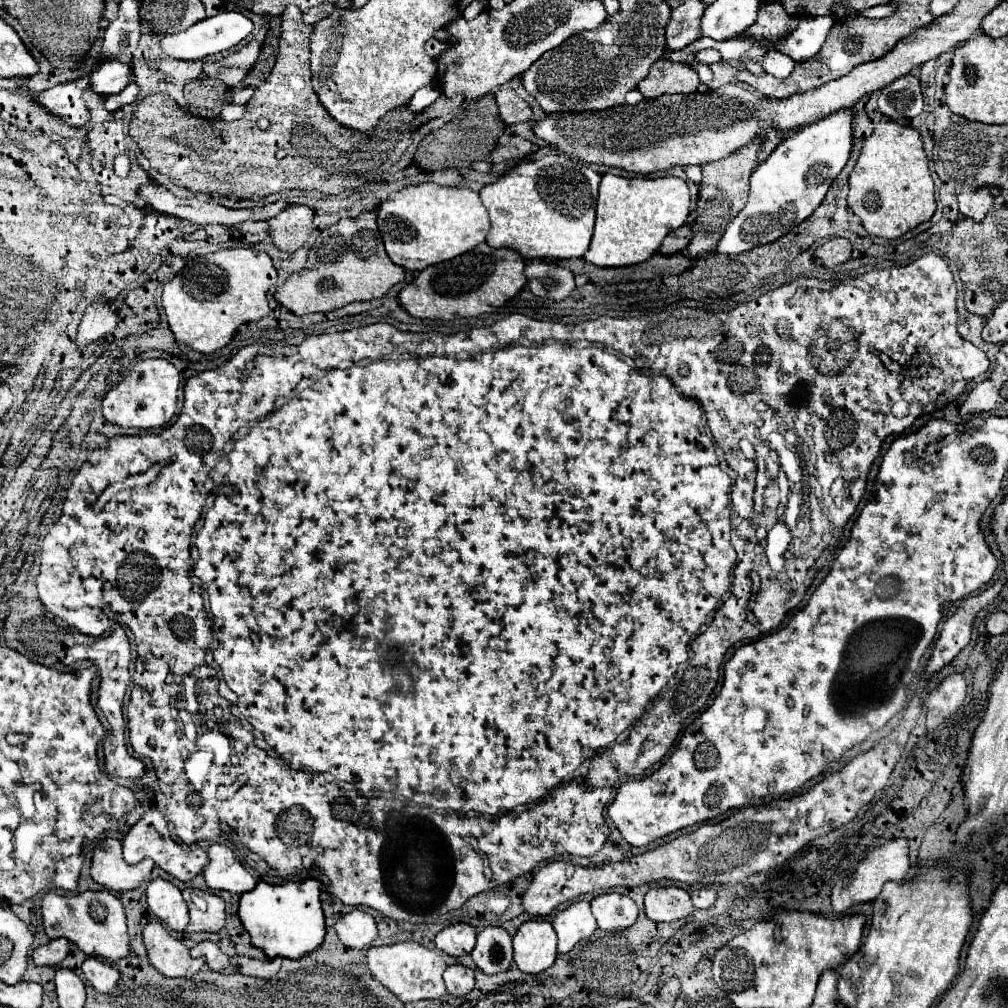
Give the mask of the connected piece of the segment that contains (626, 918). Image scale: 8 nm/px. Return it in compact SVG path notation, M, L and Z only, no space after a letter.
M617 892L597 896L591 902L591 910L599 928L607 932L625 930L633 926L637 920L637 912L639 912L637 904L629 896L623 896Z

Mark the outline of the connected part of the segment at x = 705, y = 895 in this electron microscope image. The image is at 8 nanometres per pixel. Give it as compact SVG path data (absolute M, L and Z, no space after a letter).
M699 888L699 890L693 890L693 892L691 892L691 900L693 900L693 906L695 906L695 908L699 908L699 910L711 908L711 906L715 904L715 898L717 898L717 892L715 892L715 890Z

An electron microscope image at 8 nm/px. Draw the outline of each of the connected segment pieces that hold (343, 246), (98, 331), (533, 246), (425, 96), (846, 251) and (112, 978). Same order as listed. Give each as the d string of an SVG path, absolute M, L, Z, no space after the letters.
M361 212L357 218L343 218L325 228L309 250L307 264L277 288L275 298L297 316L331 312L359 300L381 298L391 286L405 280L405 270L391 262L383 248L375 212Z
M99 300L99 302L91 304L87 308L87 312L83 314L83 322L81 322L77 338L75 338L77 348L81 350L81 348L89 346L91 342L107 336L109 332L115 330L115 326L117 326L117 314L107 302Z
M563 154L517 164L479 192L491 216L487 244L517 250L523 258L583 258L593 236L599 182L601 176L589 164Z
M431 82L429 86L421 88L421 90L415 94L415 98L413 98L411 104L409 104L409 110L411 110L411 112L421 112L421 110L425 110L437 96L439 96L439 88L437 88L437 84Z
M847 238L827 240L815 250L815 256L823 262L823 266L833 268L833 266L847 262L851 258L851 242Z
M87 958L81 966L83 970L83 976L87 978L87 982L97 990L97 992L103 992L103 994L109 994L115 990L121 974L117 968L109 966L109 964L103 964L99 962L97 958Z

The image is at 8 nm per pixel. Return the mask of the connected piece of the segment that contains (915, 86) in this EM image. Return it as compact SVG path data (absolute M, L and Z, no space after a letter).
M905 74L885 86L879 94L879 110L895 122L907 122L921 114L923 98L919 80L911 74Z

